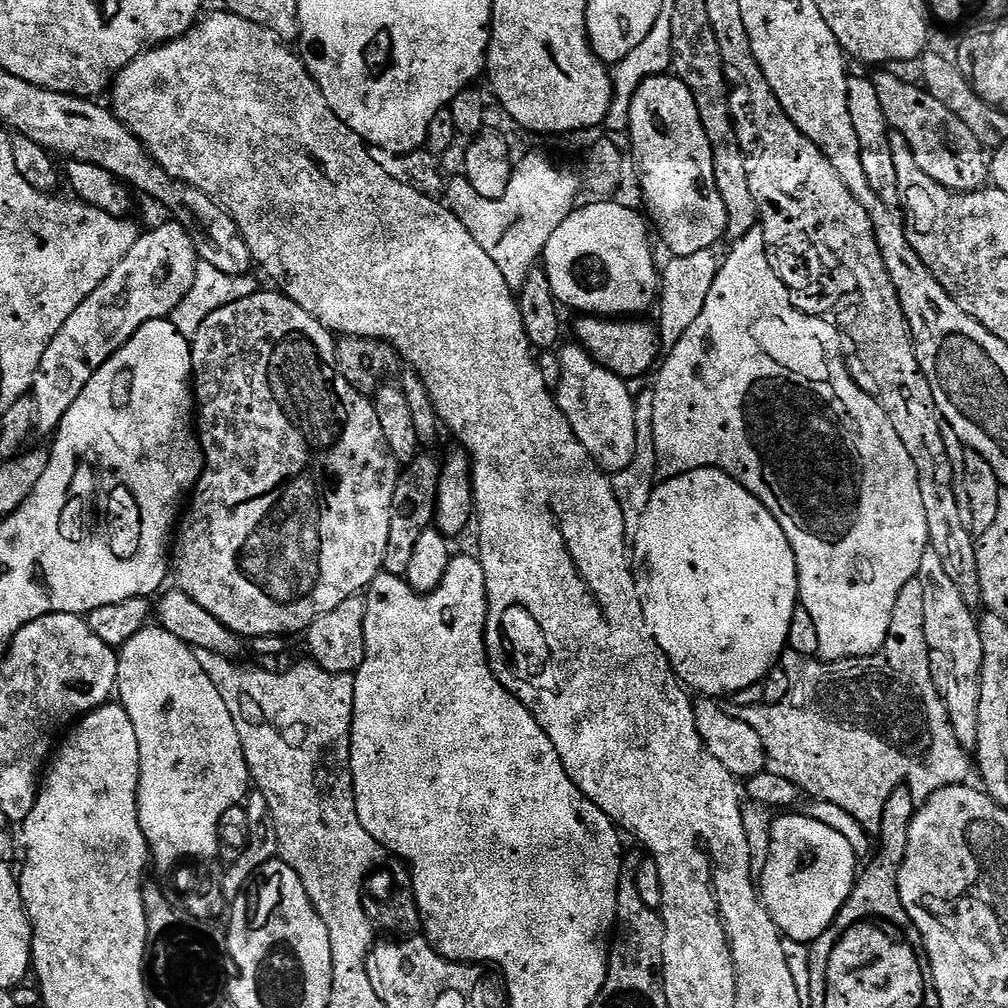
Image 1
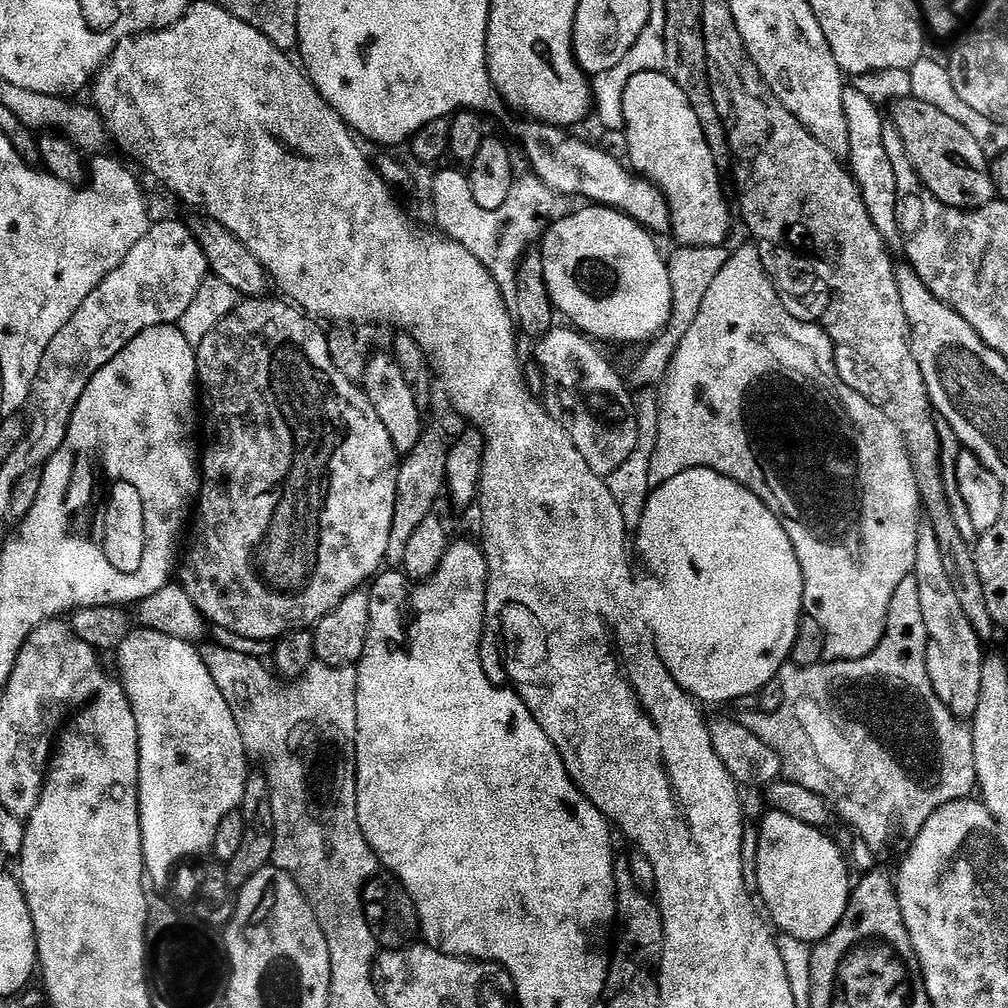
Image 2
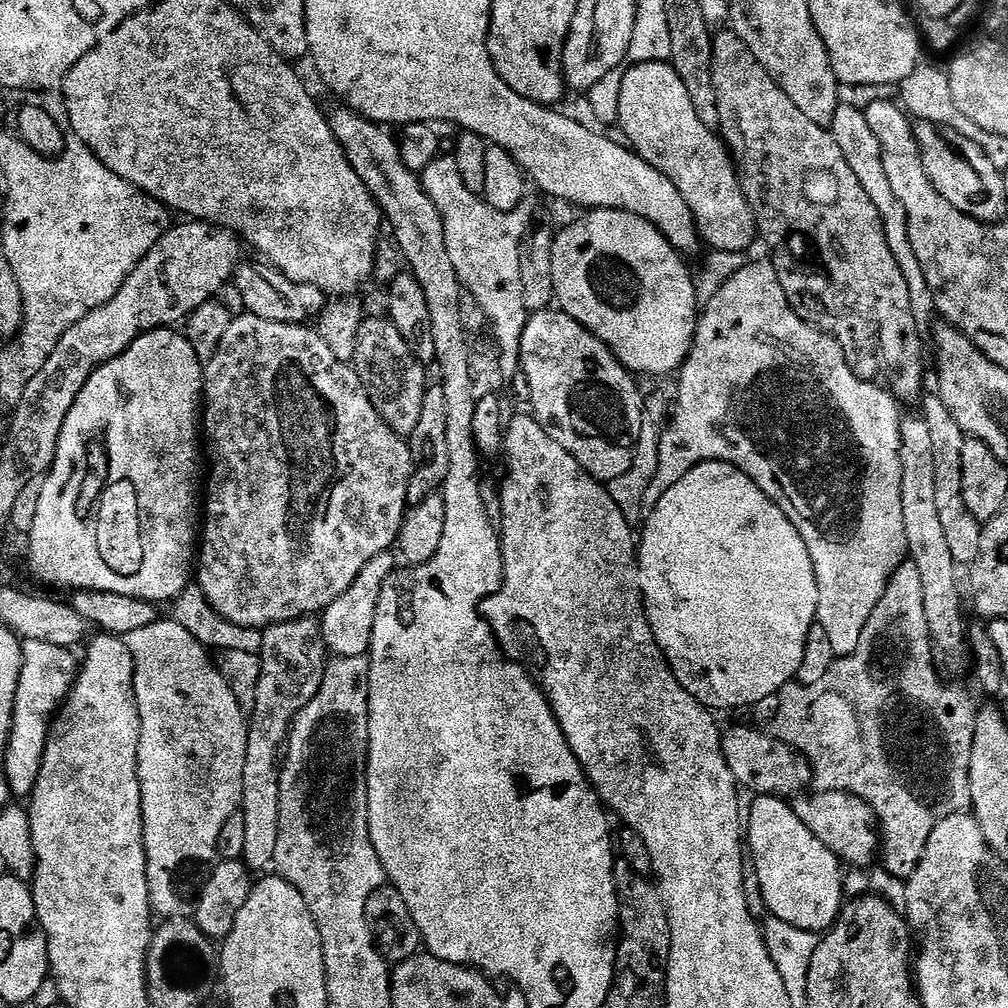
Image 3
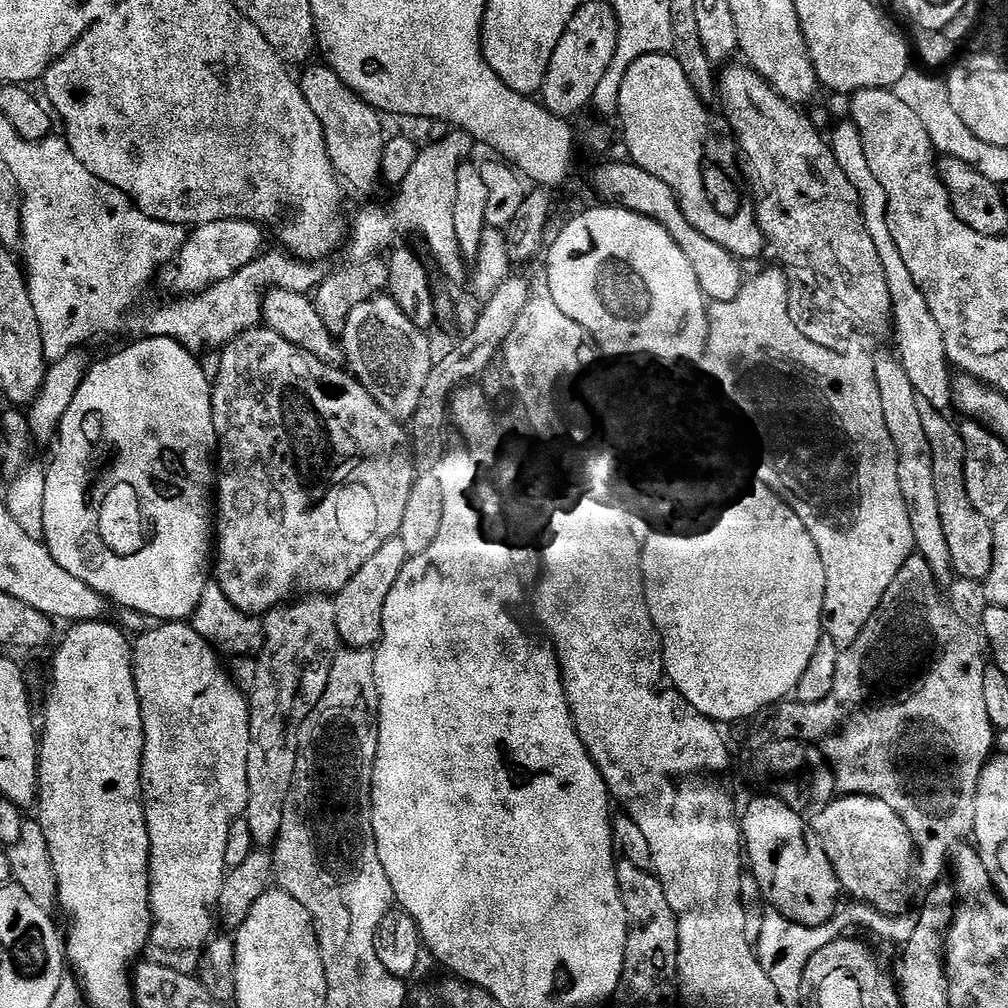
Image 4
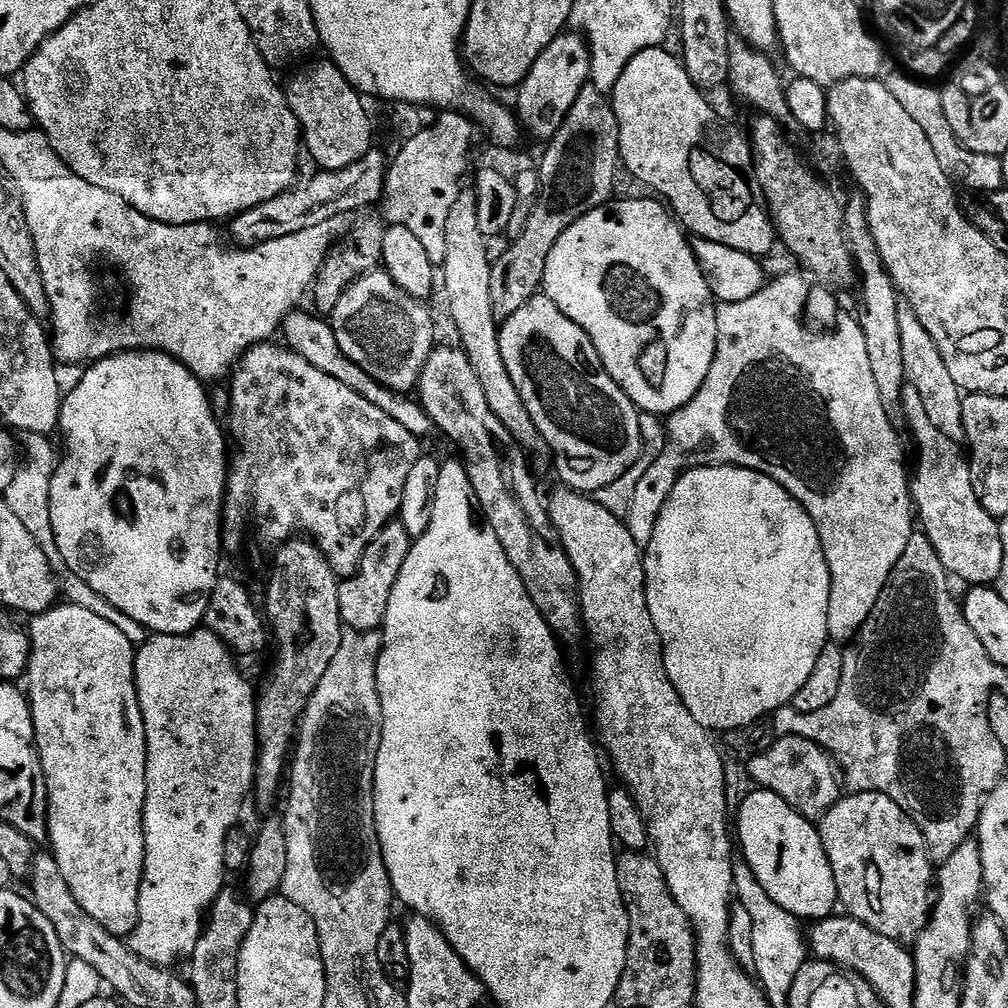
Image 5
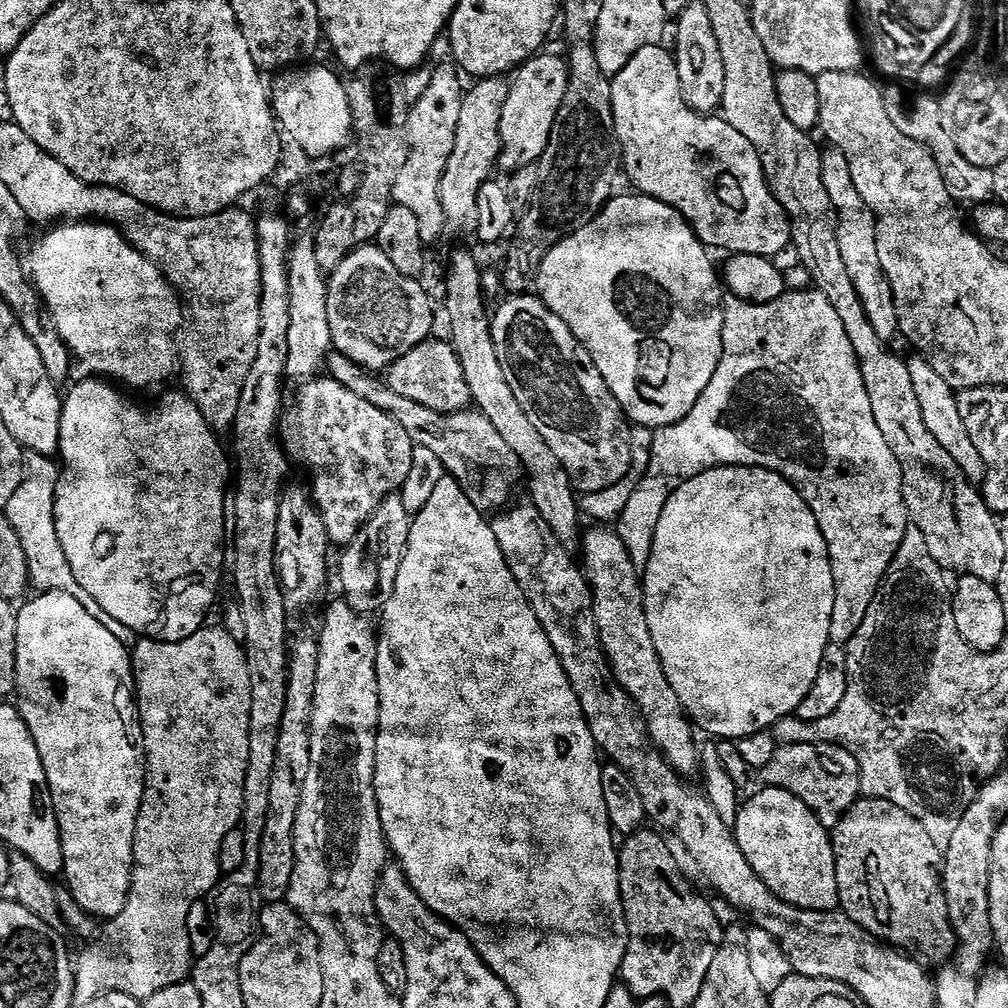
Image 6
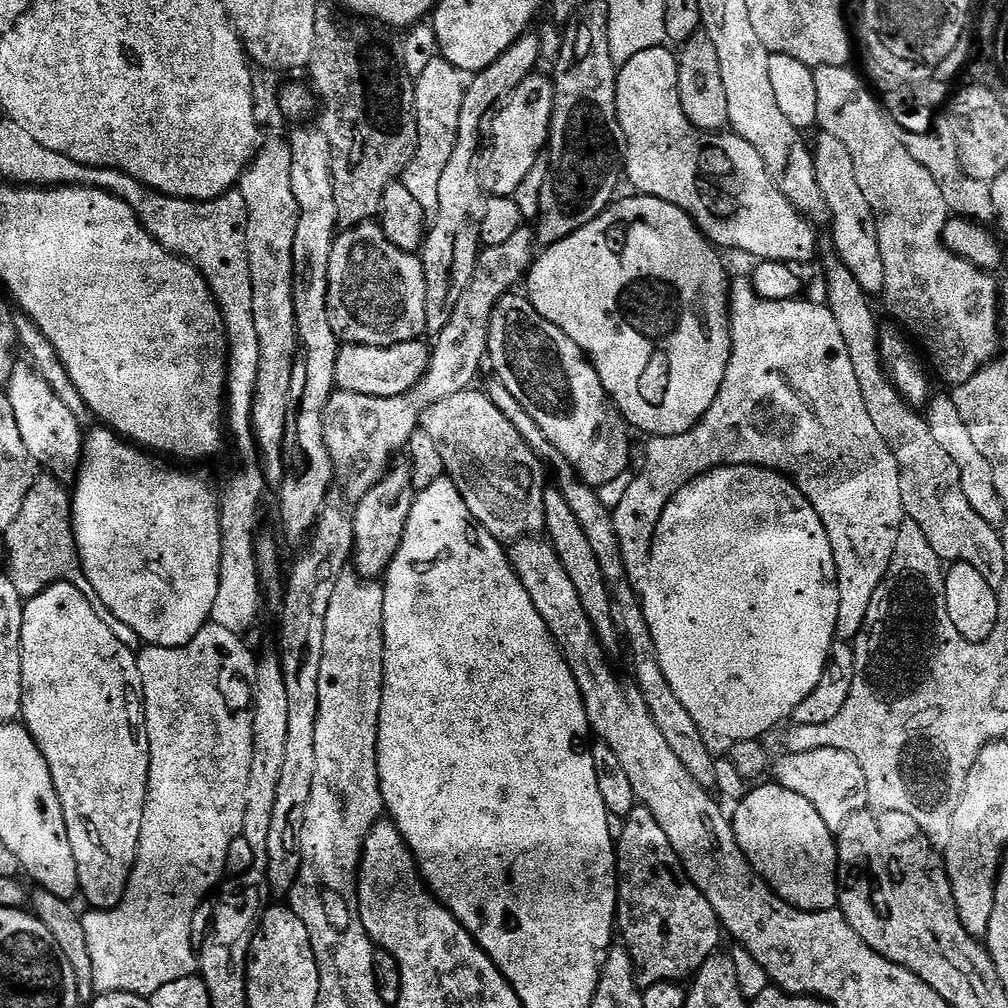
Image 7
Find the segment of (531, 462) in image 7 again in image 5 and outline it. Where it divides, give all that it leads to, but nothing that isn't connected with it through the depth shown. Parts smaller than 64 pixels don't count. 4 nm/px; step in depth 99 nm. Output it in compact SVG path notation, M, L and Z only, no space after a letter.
M295 310L289 313L283 321L283 343L287 347L291 348L293 352L297 352L302 358L306 358L306 362L310 362L310 366L322 370L322 374L330 374L330 378L338 378L338 382L342 382L342 386L350 386L350 390L354 390L354 394L366 398L366 402L374 402L374 406L378 406L378 410L390 414L390 418L394 418L394 422L402 422L402 426L406 426L406 430L410 430L410 434L414 434L418 438L425 438L424 436L434 432L433 422L428 417L428 411L425 410L423 404L417 402L411 395L395 392L382 386L373 376L366 374L366 370L362 370L362 366L350 362L350 358L346 358L346 354L342 354L342 350L338 346L338 338L334 334L331 323L319 315L311 316L310 313L302 311Z

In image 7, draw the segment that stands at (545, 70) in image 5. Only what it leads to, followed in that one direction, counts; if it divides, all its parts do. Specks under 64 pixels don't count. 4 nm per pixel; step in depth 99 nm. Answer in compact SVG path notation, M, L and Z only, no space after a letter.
M540 75L527 76L520 83L518 90L514 90L514 94L504 103L494 122L480 169L480 181L489 197L515 197L518 186L522 186L522 178L526 178L526 174L534 170L534 162L541 160L549 143L556 86L551 75Z

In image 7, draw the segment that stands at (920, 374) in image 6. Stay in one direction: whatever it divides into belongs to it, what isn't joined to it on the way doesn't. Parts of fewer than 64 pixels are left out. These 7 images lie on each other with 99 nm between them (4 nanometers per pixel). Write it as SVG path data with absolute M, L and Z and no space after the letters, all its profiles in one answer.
M933 395L926 408L926 419L930 434L938 438L938 446L942 446L942 450L946 450L946 454L954 458L954 466L958 466L958 474L962 478L962 494L966 494L966 502L970 502L970 506L974 506L977 514L986 518L988 524L1000 526L1004 520L1006 505L998 494L998 486L994 486L994 470L986 454L978 450L978 442L974 442L970 430L966 430L966 422L962 422L962 414L958 414L958 406L954 406L951 395Z

